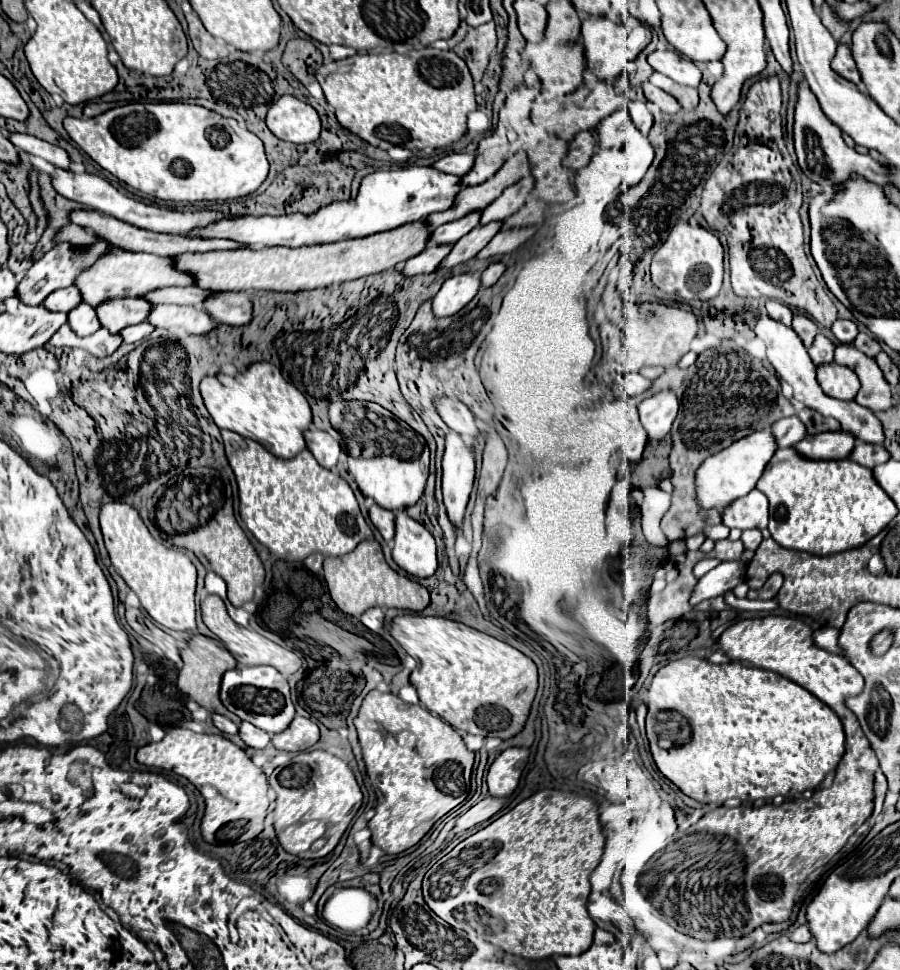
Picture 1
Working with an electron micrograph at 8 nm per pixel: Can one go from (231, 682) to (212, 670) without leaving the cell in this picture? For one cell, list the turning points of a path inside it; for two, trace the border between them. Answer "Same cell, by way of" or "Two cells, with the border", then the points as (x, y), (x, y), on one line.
Two cells, with the border (237, 665), (224, 673), (220, 683), (219, 698), (223, 706), (229, 712), (238, 716), (241, 721)

